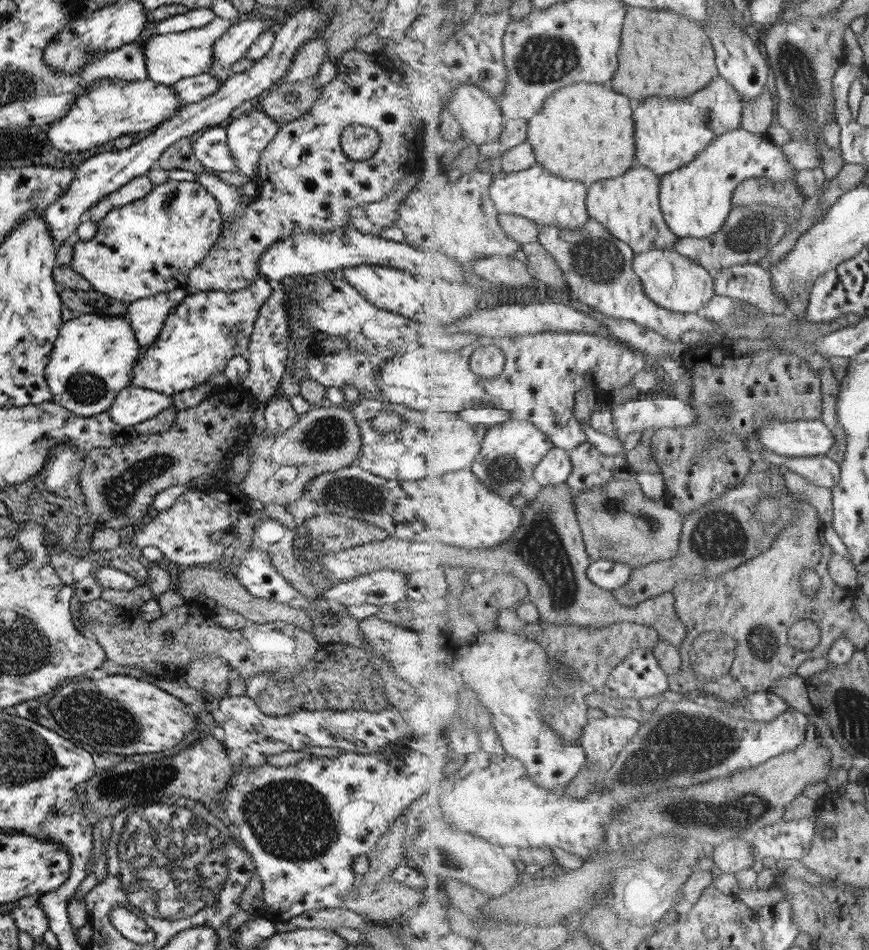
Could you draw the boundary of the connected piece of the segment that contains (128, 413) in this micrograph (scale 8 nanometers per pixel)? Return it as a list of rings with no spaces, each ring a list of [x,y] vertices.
[[[130,384],[123,387],[112,400],[108,415],[123,426],[133,426],[149,420],[172,404],[172,397],[162,392],[139,388]]]

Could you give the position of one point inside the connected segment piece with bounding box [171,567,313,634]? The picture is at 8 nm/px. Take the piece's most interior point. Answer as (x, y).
(223, 590)

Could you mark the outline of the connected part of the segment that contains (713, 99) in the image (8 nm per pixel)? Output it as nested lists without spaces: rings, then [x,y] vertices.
[[[721,75],[714,78],[709,86],[698,90],[689,98],[673,98],[673,100],[663,98],[663,96],[661,98],[659,96],[647,98],[645,102],[639,104],[637,110],[634,110],[637,163],[657,173],[660,178],[679,170],[679,168],[685,168],[687,164],[695,161],[701,152],[705,152],[710,147],[716,136],[742,126],[743,107],[742,92]]]

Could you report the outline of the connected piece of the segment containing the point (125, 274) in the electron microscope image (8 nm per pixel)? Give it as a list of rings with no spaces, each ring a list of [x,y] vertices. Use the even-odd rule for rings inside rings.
[[[173,181],[155,185],[140,200],[112,208],[96,224],[95,236],[87,241],[72,241],[70,267],[91,286],[110,299],[131,304],[141,298],[183,288],[189,271],[210,251],[219,236],[219,205],[203,186],[195,181]]]

